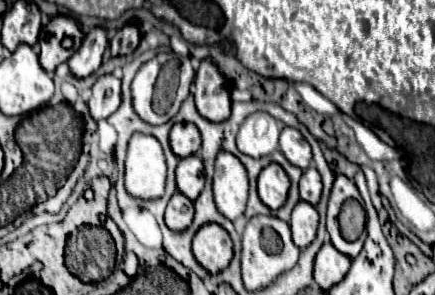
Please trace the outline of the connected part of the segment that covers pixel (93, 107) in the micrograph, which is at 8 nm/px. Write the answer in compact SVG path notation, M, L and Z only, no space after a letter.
M114 74L98 76L92 86L92 96L88 100L90 116L94 120L108 118L120 106L120 80Z

